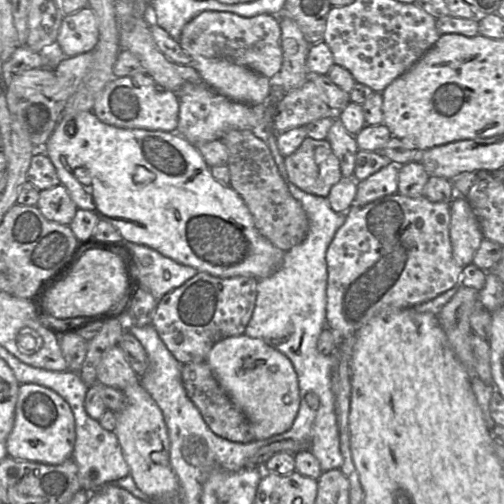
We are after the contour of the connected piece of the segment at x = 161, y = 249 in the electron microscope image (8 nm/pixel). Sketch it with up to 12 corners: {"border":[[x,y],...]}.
{"border":[[92,111],[41,150],[77,209],[214,277],[284,251],[176,132]]}

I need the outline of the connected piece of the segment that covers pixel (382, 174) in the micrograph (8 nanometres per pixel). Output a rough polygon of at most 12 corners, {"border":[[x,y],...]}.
{"border":[[392,162],[360,181],[352,206],[398,193]]}

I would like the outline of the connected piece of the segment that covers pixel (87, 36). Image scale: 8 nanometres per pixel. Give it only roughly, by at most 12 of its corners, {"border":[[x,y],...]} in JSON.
{"border":[[93,10],[63,17],[57,43],[67,57],[99,40]]}

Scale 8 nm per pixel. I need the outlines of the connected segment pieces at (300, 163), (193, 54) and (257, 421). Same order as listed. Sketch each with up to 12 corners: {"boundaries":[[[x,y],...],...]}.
{"boundaries":[[[307,136],[284,157],[289,181],[327,197],[342,179],[326,139]],[[204,11],[178,42],[192,63],[223,59],[271,80],[276,15]],[[241,334],[205,360],[255,440],[292,426],[300,395],[284,354]]]}

